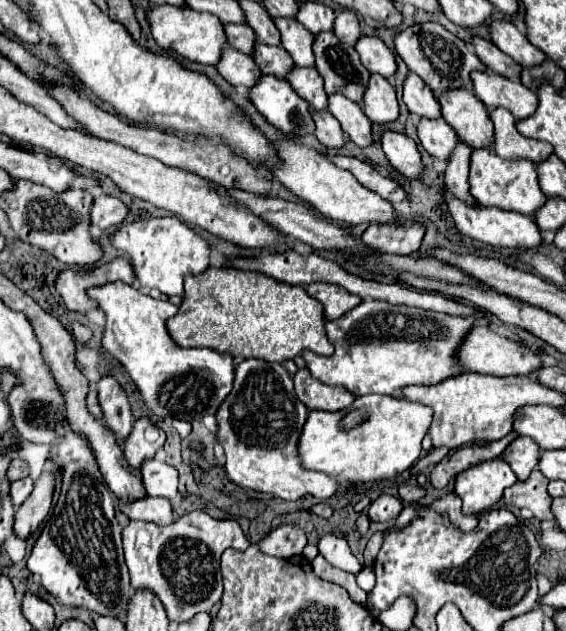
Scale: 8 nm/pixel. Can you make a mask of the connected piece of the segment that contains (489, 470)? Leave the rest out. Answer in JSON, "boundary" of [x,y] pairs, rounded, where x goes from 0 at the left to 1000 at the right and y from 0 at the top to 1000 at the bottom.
{"boundary":[[[876,726],[813,748],[806,754],[802,783],[816,792],[820,815],[852,815],[876,802],[890,773],[905,770],[912,761],[905,742],[887,726]]]}

